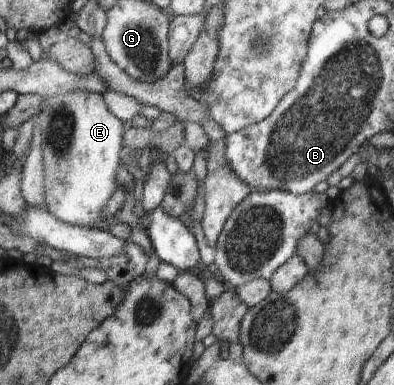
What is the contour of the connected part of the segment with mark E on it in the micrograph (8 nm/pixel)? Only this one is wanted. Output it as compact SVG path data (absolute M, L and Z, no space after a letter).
M87 90L47 97L37 116L41 127L45 204L59 221L92 229L103 220L105 206L117 189L119 152L125 131L122 121L113 116L103 95Z

